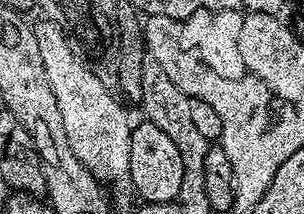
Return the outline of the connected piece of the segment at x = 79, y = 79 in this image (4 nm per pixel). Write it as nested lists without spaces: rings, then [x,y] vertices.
[[[52,22],[33,24],[35,42],[39,42],[39,55],[43,57],[43,71],[47,74],[47,82],[51,82],[51,94],[55,94],[55,102],[59,102],[59,114],[63,114],[63,127],[67,130],[67,142],[71,142],[71,150],[75,150],[75,158],[87,166],[87,170],[102,185],[129,184],[129,159],[131,158],[131,119],[125,113],[126,105],[116,95],[109,93],[109,88],[89,69],[90,65],[82,60],[73,50],[73,45],[65,31]]]

